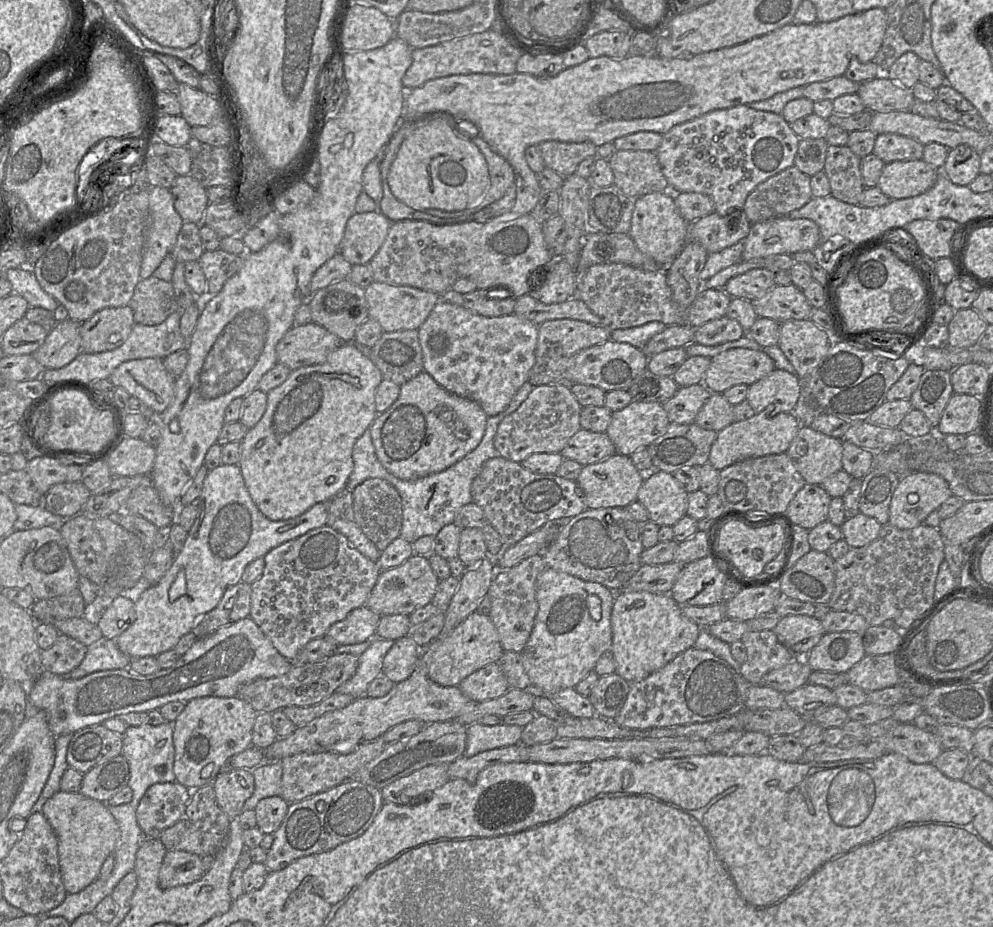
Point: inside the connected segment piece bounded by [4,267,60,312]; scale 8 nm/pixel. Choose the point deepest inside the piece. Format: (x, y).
(23, 280)

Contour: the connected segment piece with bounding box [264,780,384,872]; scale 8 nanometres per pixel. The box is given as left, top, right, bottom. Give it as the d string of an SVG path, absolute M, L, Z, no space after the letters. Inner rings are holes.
M347 780L325 792L289 803L287 814L273 833L274 842L267 852L264 864L268 872L282 870L299 858L329 851L361 836L383 804L381 790L358 780Z

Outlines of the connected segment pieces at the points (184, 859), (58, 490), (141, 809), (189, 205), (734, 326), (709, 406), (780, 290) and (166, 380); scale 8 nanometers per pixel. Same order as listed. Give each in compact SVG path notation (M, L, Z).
M167 851L159 871L159 886L169 889L191 884L204 873L200 856L186 851Z
M81 481L58 483L45 493L42 505L53 514L71 518L82 512L91 494Z
M175 782L156 783L141 798L136 811L137 822L146 838L159 838L161 832L173 826L185 813L192 790Z
M188 174L177 176L170 191L174 207L182 220L201 224L209 204L207 188Z
M725 315L695 328L694 342L709 346L718 345L738 340L745 334L745 330L736 319Z
M712 393L694 422L702 428L720 431L735 421L733 406L722 393Z
M794 284L775 285L762 297L752 300L758 317L779 323L789 319L810 319L812 305L804 292Z
M160 358L126 361L109 377L116 387L125 389L130 397L138 398L156 414L161 414L171 403L175 379Z

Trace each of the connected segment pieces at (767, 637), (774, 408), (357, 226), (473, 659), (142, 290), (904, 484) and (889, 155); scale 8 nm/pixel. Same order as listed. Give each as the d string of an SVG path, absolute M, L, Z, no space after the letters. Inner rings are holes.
M773 630L748 631L741 641L747 656L740 665L740 673L751 685L759 685L766 674L796 659L796 655L778 640Z
M776 368L749 386L747 400L755 414L775 416L780 412L793 412L801 388L802 380L797 374Z
M381 212L353 213L339 253L352 265L368 264L386 239L390 223Z
M477 611L468 615L448 635L439 635L427 646L421 648L428 677L444 687L458 686L474 671L497 662L503 652L499 635L489 615L480 614Z
M153 276L139 280L129 306L135 323L147 326L158 325L179 310L172 283Z
M906 473L892 495L888 523L899 529L915 528L952 495L948 482L938 474Z
M877 134L872 153L885 163L922 159L924 145L903 135Z

